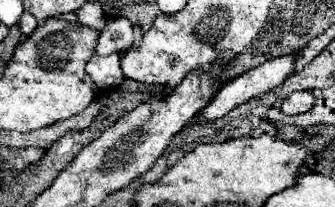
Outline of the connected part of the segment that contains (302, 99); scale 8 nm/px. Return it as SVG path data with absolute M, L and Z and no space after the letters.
M296 91L296 93L290 93L286 99L282 99L280 111L284 115L298 115L312 109L312 105L314 105L314 97L310 91Z

